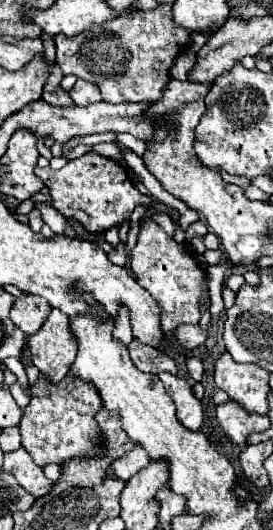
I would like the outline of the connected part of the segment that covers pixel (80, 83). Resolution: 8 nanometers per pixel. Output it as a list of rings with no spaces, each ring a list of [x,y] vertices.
[[[78,79],[78,81],[76,81],[74,89],[70,91],[70,97],[72,97],[72,101],[74,101],[76,105],[80,105],[80,107],[84,107],[84,105],[88,105],[88,103],[98,103],[98,101],[102,99],[98,87],[96,87],[94,83],[90,83],[90,81],[84,81],[84,79]]]

